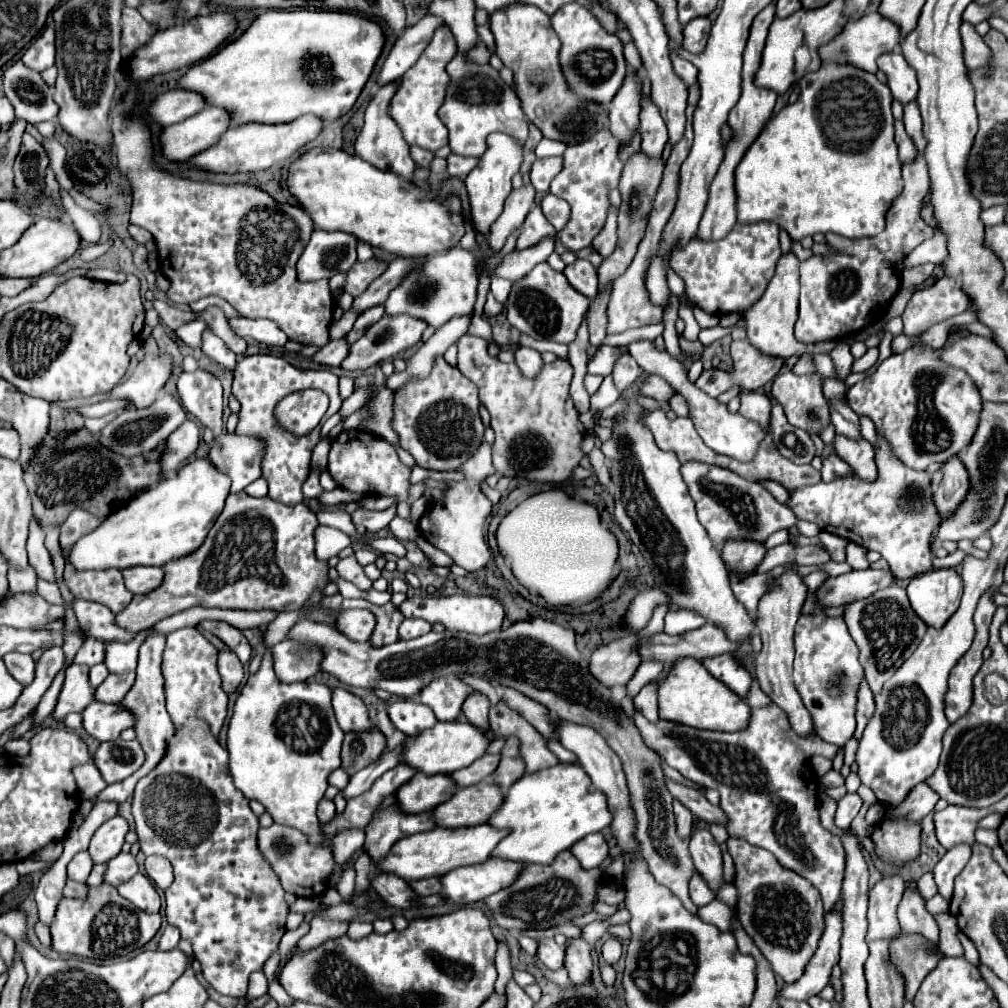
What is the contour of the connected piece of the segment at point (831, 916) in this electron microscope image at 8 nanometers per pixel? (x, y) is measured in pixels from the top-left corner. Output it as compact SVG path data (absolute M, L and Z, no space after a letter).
M838 901L832 911L824 915L824 935L820 939L820 945L816 949L816 955L808 963L804 975L792 983L786 985L780 995L796 1001L806 1001L812 995L818 995L830 981L830 971L840 959L840 937L842 937L842 901Z

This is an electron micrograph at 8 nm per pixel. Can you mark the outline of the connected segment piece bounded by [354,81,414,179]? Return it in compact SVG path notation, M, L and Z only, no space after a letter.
M392 81L392 83L386 83L380 87L380 91L374 95L374 99L370 101L368 109L366 109L366 123L356 139L356 155L362 157L364 161L372 163L374 167L382 169L382 171L392 171L392 173L398 173L406 179L412 179L414 177L414 161L410 157L410 145L404 141L402 137L402 131L400 127L396 125L396 121L390 117L390 99L394 97L394 93L398 91L398 81Z

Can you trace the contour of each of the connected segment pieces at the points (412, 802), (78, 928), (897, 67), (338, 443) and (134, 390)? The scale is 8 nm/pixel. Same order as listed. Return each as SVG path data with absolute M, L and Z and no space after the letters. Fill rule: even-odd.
M416 773L410 783L404 783L398 789L398 805L406 813L422 813L432 811L442 801L454 795L456 787L450 775L426 775ZM448 791L448 797L446 797Z
M102 883L88 887L86 899L62 899L56 909L52 931L52 949L62 955L80 955L92 959L128 957L142 949L160 929L160 913L146 913L128 899L120 897L116 887Z
M888 51L878 59L880 71L886 73L888 77L888 87L902 105L910 103L910 99L916 97L918 93L918 81L916 81L916 71L908 65L904 55L900 51Z
M362 429L344 431L342 435L338 435L338 439L332 441L328 457L328 473L346 491L362 495L388 495L396 497L398 503L408 499L408 489L412 485L410 483L412 467L404 465L398 459L396 449L386 439Z
M162 353L148 355L138 363L130 379L112 391L112 395L120 399L128 397L136 405L136 409L150 407L150 403L156 401L158 391L168 381L170 373L172 373L170 355Z

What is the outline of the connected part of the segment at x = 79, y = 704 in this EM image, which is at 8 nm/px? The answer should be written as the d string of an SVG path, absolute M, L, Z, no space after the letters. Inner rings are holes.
M70 665L66 669L66 681L60 691L52 717L62 721L68 713L82 713L92 703L92 687L88 683L88 667Z

